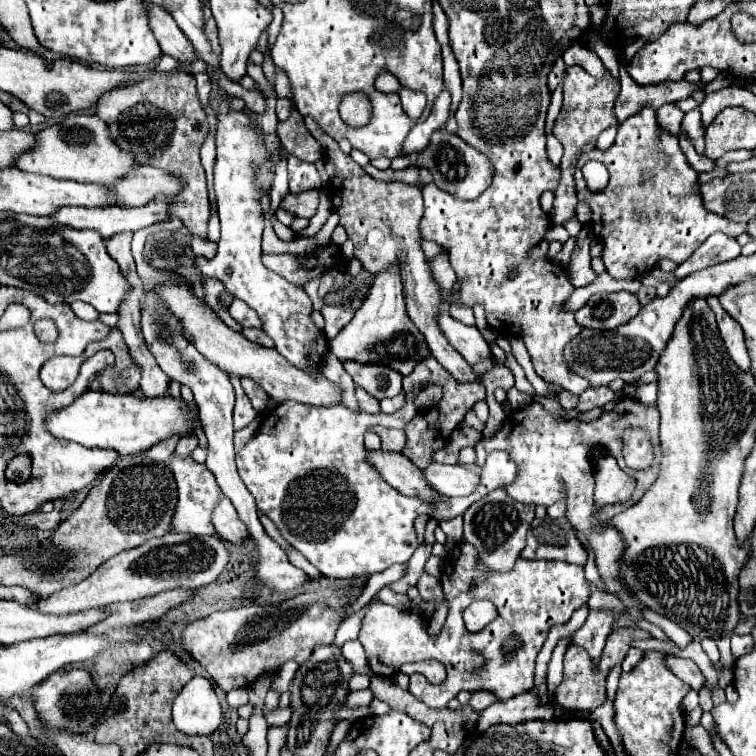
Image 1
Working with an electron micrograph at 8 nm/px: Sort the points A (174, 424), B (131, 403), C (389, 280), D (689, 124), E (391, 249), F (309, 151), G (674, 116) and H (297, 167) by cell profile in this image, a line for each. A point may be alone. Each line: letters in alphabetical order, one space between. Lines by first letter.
A B
C
D
E
F
G
H

